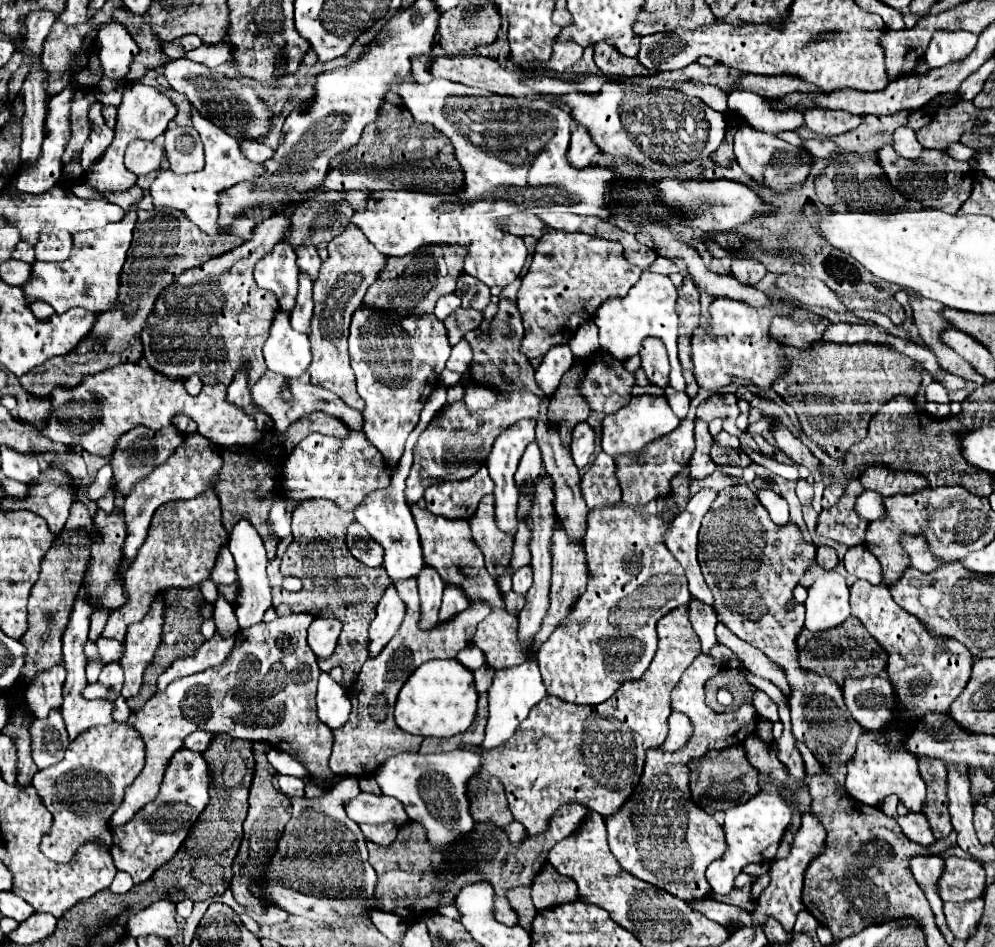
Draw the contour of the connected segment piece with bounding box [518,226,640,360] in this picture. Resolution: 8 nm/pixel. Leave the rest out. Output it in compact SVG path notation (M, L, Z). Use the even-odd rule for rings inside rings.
M544 228L544 234L536 242L536 252L532 256L532 264L528 272L522 276L522 284L518 290L518 310L524 322L524 340L520 352L526 358L540 358L552 346L566 344L570 336L578 330L578 326L594 316L600 302L610 296L626 294L640 278L640 268L628 264L622 256L622 244L614 240L604 240L600 236L590 236L584 232L564 232L554 228Z

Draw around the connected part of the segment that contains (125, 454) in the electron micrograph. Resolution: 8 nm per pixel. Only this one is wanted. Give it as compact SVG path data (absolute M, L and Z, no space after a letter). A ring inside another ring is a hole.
M136 426L134 430L130 430L130 434L124 434L124 438L120 438L116 450L110 456L114 478L118 480L118 494L128 494L132 482L136 482L136 478L144 478L144 474L150 474L156 466L160 466L160 462L164 462L164 458L170 458L176 452L176 446L180 446L180 442L184 442L184 436L172 426L166 426L164 430L156 432L148 430L146 426Z

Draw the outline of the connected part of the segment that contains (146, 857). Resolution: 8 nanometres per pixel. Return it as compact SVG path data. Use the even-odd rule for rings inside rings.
M178 750L168 762L156 798L138 810L130 822L112 828L110 852L114 856L116 868L128 872L134 882L146 882L156 868L166 864L178 852L184 838L188 836L188 830L206 808L208 780L208 766L202 754L192 750Z

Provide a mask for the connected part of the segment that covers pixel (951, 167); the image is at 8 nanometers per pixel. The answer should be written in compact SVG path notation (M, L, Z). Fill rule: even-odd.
M884 146L880 150L880 164L890 178L890 184L902 196L920 200L926 208L940 208L948 214L956 214L960 210L960 206L968 200L976 180L976 172L968 162L958 162L940 150L924 150L918 160L906 160L892 146Z

